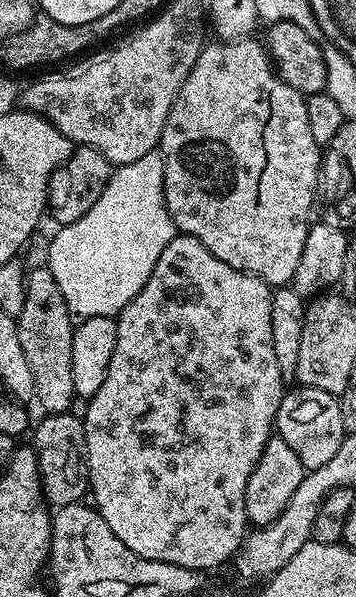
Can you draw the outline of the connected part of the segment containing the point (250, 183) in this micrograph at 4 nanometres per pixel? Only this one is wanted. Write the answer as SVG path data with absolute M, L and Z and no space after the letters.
M243 38L213 42L214 44L207 43L202 53L196 58L188 78L184 78L176 102L172 102L172 110L168 110L168 122L164 122L164 134L160 145L160 155L164 166L164 202L175 229L181 235L196 238L204 246L208 246L208 250L212 250L212 254L216 254L220 262L228 262L228 266L252 274L268 285L286 286L291 283L293 274L296 273L296 266L299 265L308 221L311 219L309 218L310 207L313 204L315 207L316 197L320 192L323 149L316 142L316 138L312 138L306 97L301 92L292 90L292 86L288 86L288 82L282 80L271 61L265 43L261 39L254 39Z

